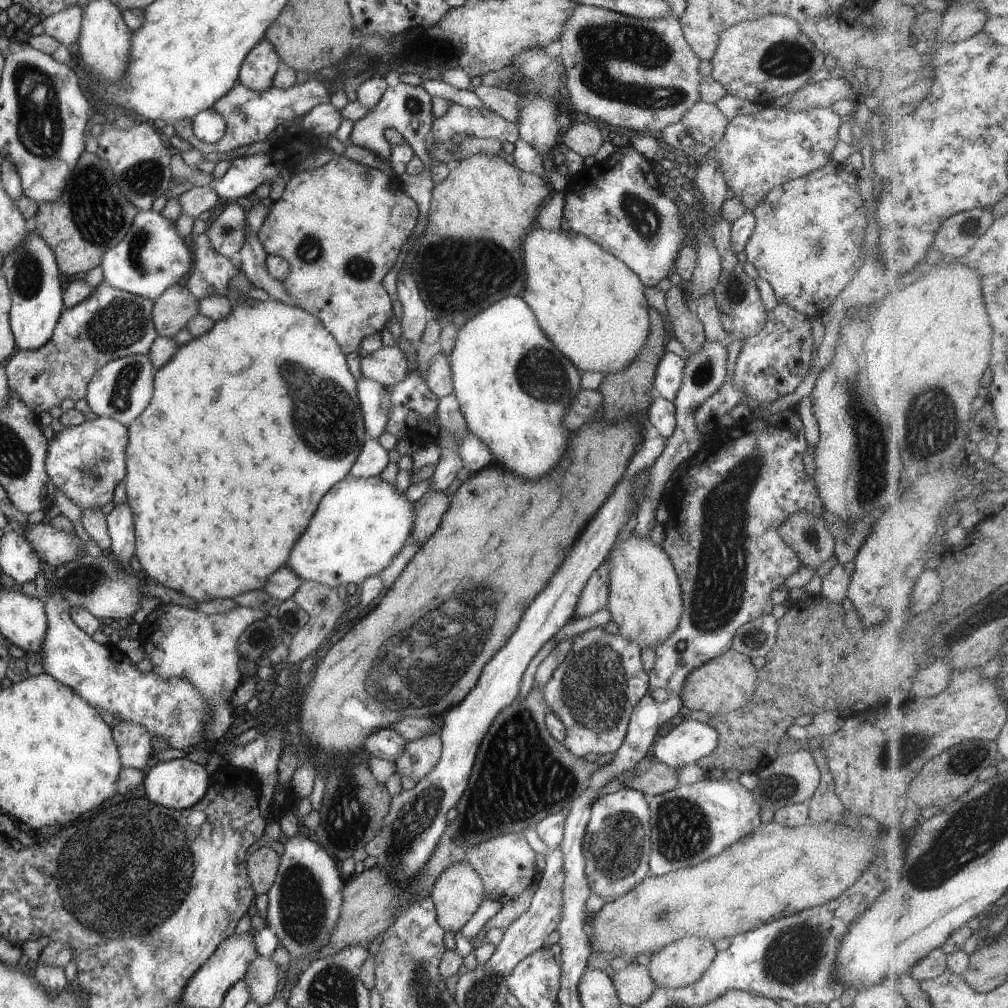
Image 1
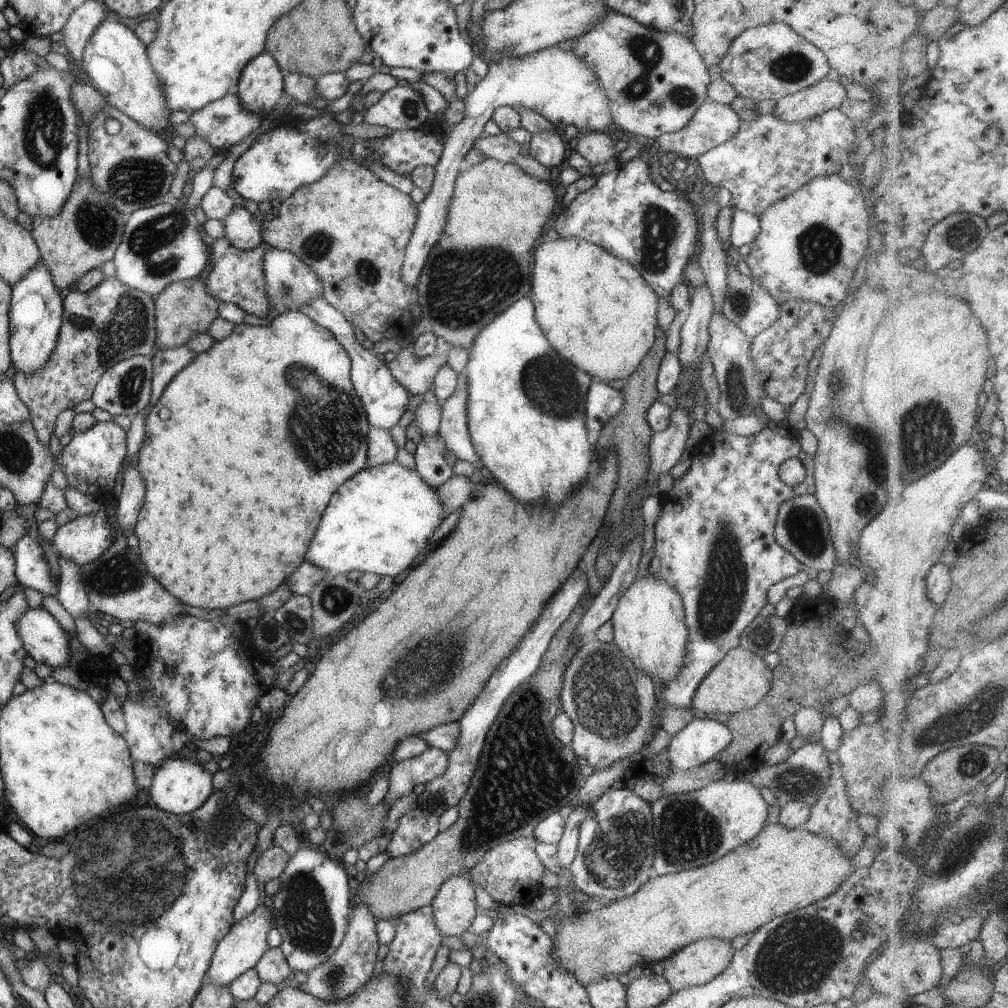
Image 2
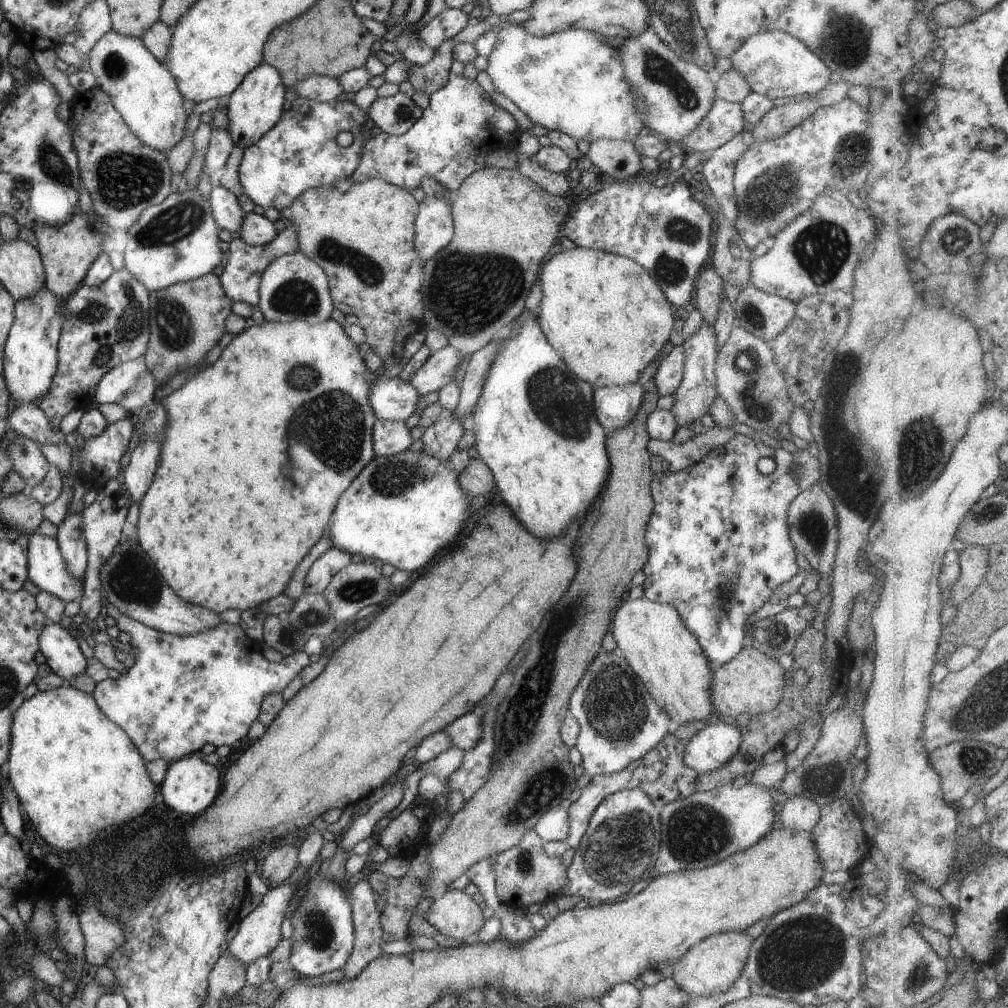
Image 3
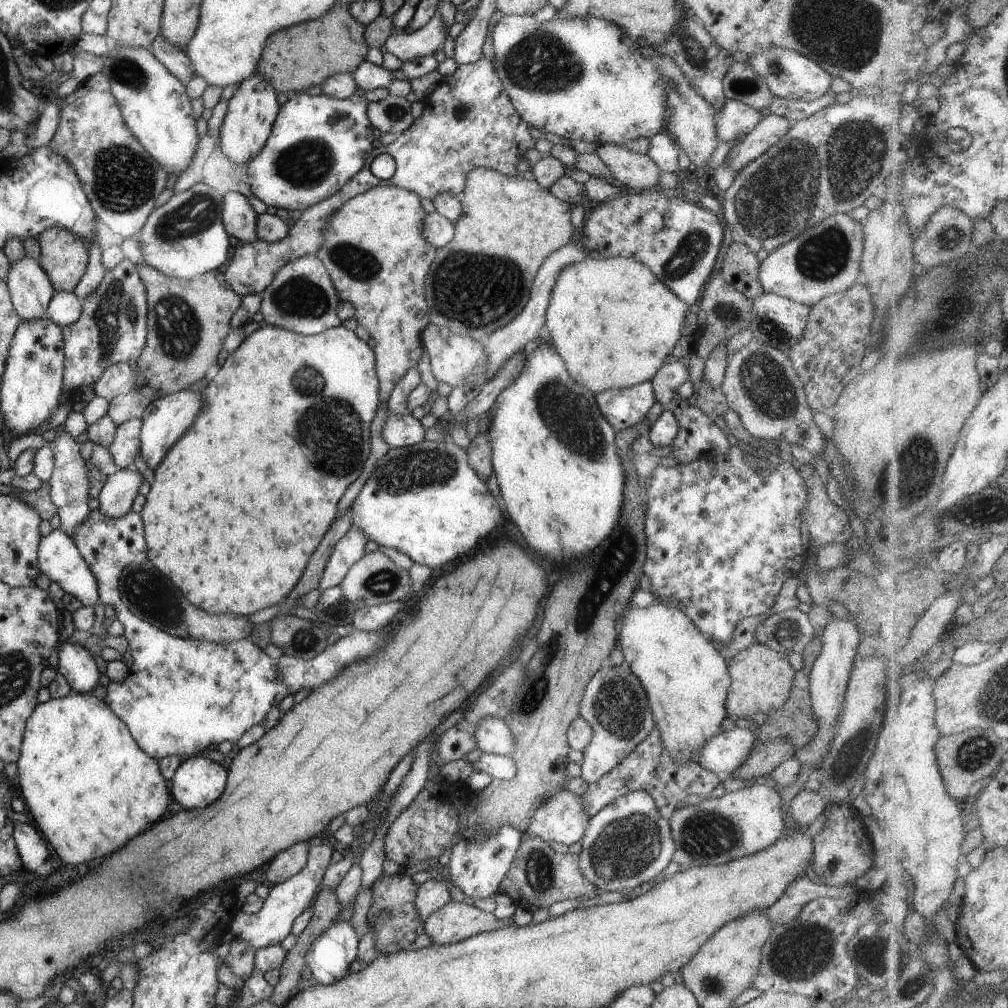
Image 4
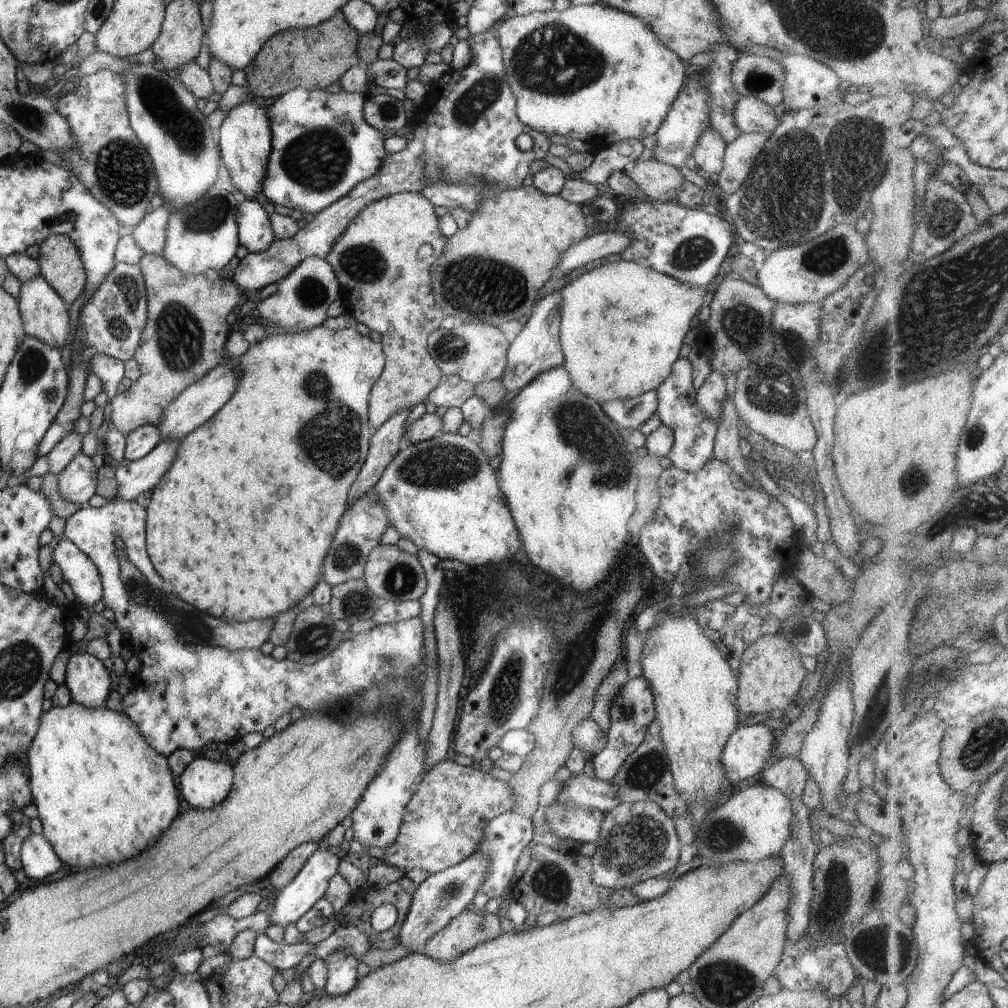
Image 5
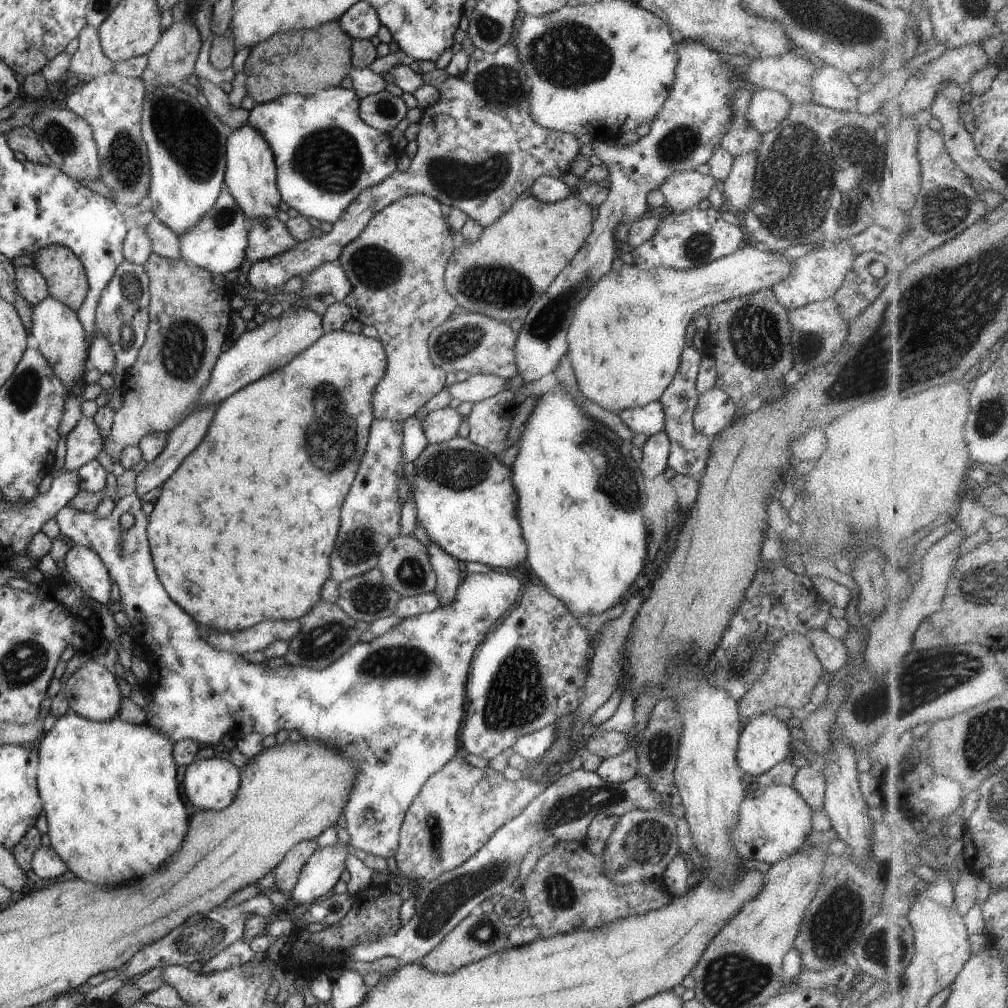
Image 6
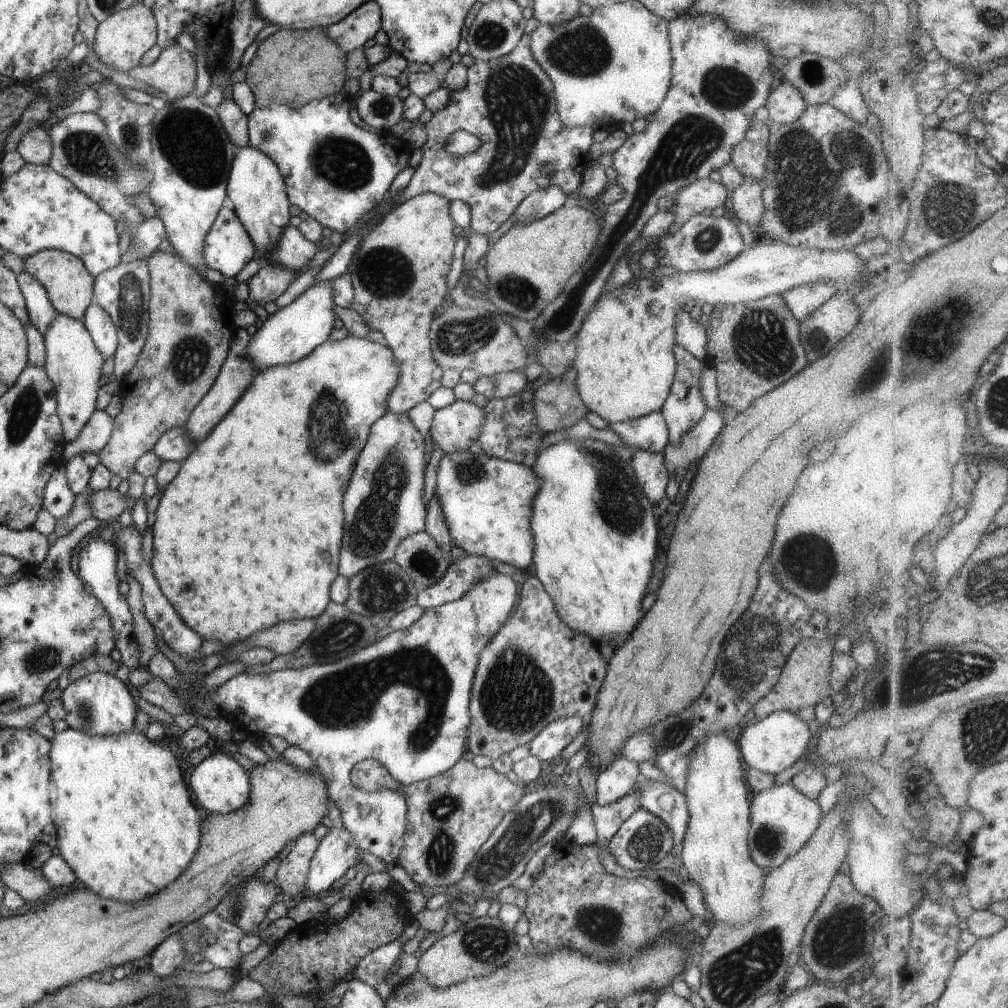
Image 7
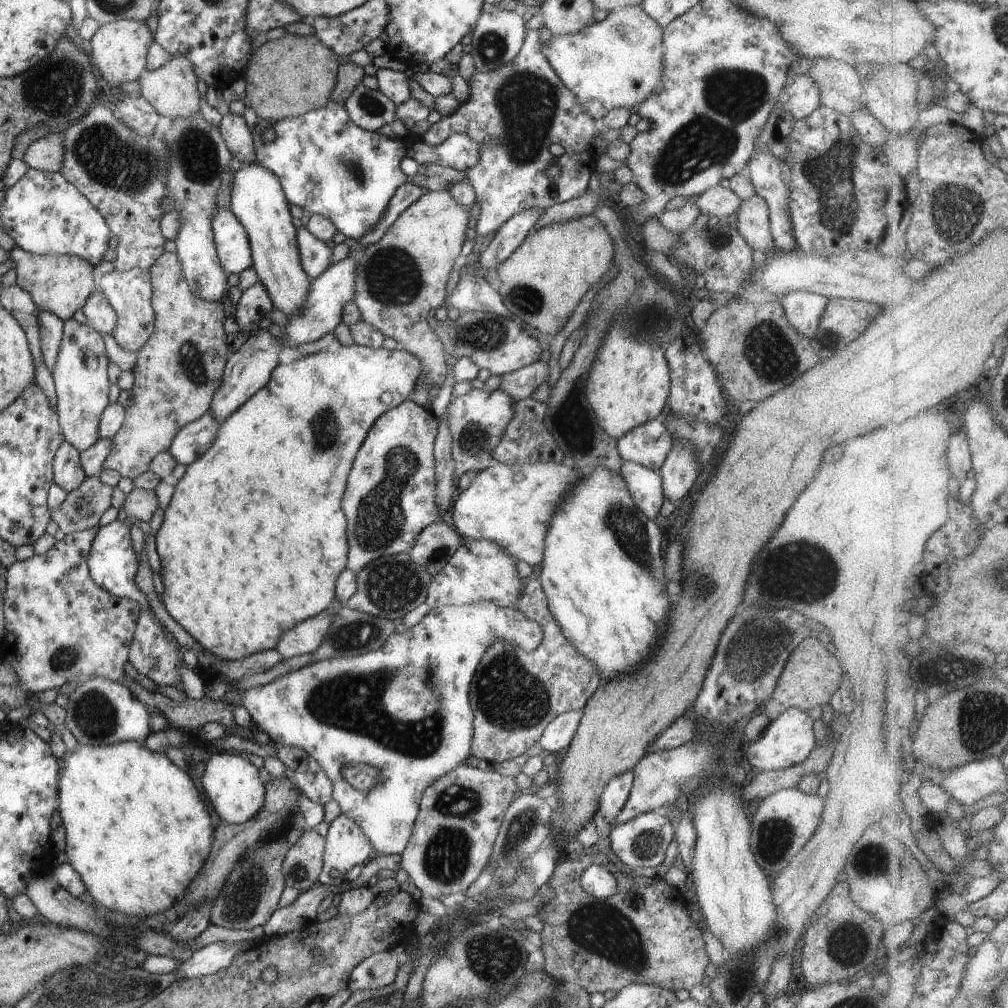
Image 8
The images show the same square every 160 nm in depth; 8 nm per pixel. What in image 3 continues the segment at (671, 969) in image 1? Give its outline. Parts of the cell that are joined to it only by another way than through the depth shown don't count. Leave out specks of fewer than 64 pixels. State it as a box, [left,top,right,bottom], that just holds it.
[672,931,752,997]

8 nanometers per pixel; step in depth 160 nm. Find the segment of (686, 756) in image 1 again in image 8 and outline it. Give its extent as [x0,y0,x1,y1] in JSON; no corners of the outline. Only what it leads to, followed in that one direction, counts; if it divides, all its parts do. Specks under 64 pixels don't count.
[745,707,814,771]

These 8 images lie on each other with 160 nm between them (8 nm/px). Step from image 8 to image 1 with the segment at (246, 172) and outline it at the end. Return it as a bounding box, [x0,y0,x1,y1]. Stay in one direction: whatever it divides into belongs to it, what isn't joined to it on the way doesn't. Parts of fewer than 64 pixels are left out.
[238,38,278,91]

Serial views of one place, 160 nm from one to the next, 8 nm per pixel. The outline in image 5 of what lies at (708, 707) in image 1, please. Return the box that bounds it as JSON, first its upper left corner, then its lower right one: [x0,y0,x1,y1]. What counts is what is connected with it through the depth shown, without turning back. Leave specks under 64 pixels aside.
[735,635,808,714]

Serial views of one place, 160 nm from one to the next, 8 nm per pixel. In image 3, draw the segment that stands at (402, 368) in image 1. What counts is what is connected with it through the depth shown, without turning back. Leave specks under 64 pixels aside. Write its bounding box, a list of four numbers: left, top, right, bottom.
[407,344,464,395]

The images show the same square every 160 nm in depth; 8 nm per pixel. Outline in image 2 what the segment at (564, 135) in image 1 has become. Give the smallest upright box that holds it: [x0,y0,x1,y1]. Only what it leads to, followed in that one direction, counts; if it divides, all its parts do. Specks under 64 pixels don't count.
[575,131,618,165]

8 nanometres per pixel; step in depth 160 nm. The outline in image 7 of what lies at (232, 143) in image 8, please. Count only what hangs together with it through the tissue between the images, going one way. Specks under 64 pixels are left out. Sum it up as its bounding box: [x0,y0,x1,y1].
[216,98,249,149]

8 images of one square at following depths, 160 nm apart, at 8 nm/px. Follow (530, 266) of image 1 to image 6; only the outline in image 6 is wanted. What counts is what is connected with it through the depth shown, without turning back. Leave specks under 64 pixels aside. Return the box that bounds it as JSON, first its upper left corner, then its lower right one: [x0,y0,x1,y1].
[566,242,791,413]

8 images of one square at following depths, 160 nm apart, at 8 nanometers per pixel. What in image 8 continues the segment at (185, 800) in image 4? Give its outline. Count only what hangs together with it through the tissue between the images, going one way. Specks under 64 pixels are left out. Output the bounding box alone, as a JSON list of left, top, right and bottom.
[200,752,264,825]

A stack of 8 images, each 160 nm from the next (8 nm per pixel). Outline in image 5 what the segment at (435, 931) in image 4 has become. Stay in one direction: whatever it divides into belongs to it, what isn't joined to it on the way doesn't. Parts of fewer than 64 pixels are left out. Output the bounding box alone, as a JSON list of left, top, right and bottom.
[421,910,499,962]

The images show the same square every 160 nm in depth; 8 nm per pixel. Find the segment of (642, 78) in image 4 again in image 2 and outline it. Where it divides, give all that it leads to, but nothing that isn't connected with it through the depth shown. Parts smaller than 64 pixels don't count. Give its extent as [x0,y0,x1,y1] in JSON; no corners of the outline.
[400,44,616,287]

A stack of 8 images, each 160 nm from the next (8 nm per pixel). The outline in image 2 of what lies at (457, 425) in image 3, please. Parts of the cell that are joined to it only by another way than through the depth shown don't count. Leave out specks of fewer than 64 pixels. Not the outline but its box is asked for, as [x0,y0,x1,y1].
[413,433,452,487]

